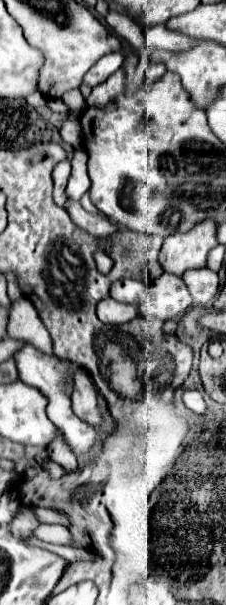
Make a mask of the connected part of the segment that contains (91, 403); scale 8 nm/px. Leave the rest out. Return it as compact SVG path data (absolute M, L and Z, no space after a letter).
M81 367L73 371L73 411L87 423L101 423L101 413L97 409L97 391L89 379L89 373Z

